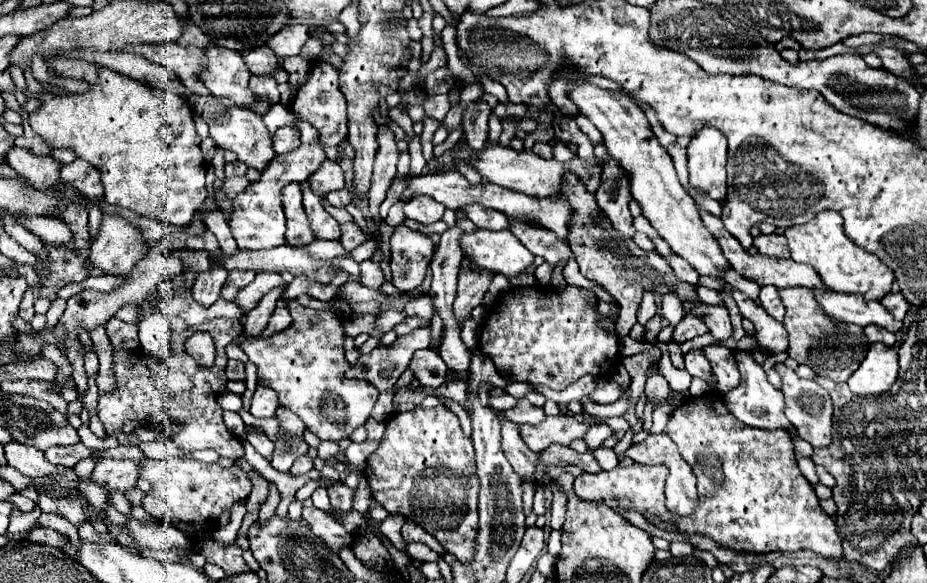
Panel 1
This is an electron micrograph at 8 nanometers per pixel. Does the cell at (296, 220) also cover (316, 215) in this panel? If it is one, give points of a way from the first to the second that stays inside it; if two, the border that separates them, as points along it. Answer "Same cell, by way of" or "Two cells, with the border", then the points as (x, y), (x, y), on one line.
Two cells, with the border (303, 186), (303, 208), (305, 209), (307, 220), (311, 227), (311, 232), (314, 232), (314, 237), (316, 239)

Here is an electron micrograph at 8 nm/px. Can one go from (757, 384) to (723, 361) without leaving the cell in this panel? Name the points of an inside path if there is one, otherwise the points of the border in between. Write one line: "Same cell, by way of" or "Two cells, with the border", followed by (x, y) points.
Two cells, with the border (724, 395), (727, 392), (730, 392), (733, 388), (739, 386), (739, 384), (742, 382), (741, 373), (738, 364), (736, 363), (733, 351)

